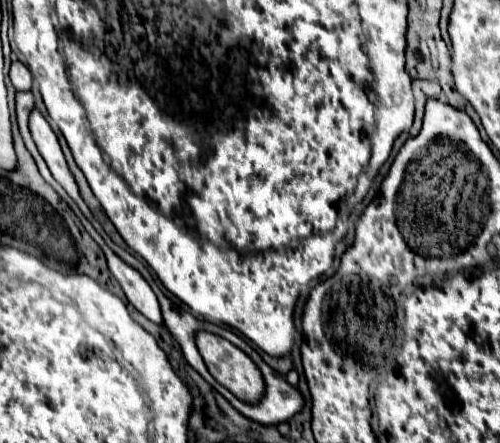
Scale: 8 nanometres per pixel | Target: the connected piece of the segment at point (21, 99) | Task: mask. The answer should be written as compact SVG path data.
M18 92L18 94L16 94L16 116L18 116L18 126L20 126L20 134L22 134L22 138L24 138L24 144L26 144L26 148L30 150L32 158L36 160L42 178L62 196L62 194L64 194L64 192L62 192L62 186L58 186L56 180L50 176L50 170L46 168L46 162L44 162L42 156L38 154L38 150L36 150L36 146L34 146L34 140L32 140L32 136L30 136L30 132L28 132L28 116L30 116L32 108L34 108L34 96L32 96L32 92Z

